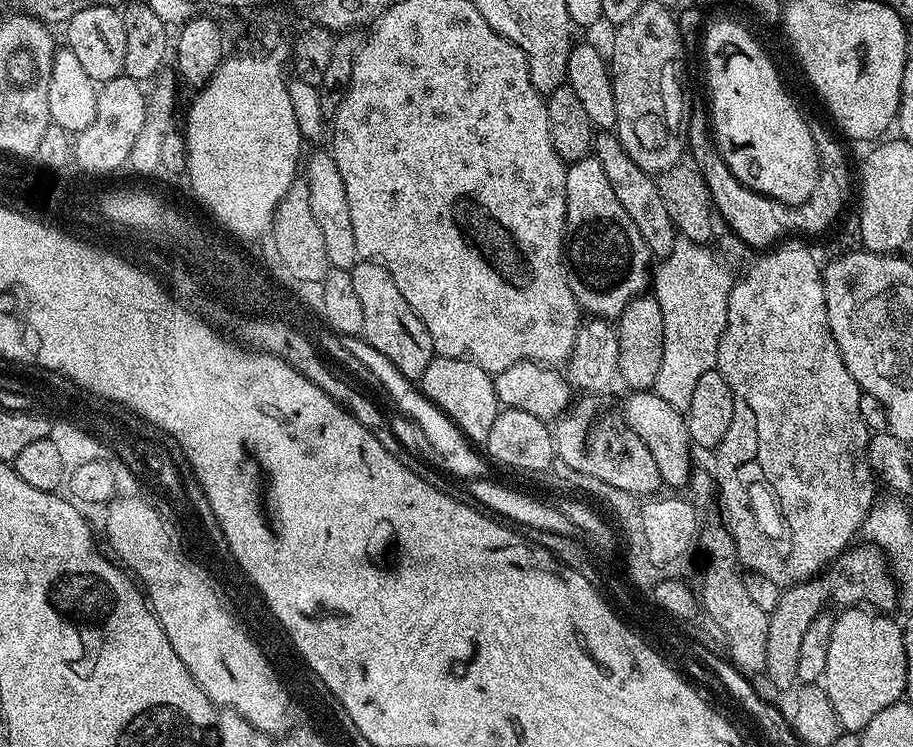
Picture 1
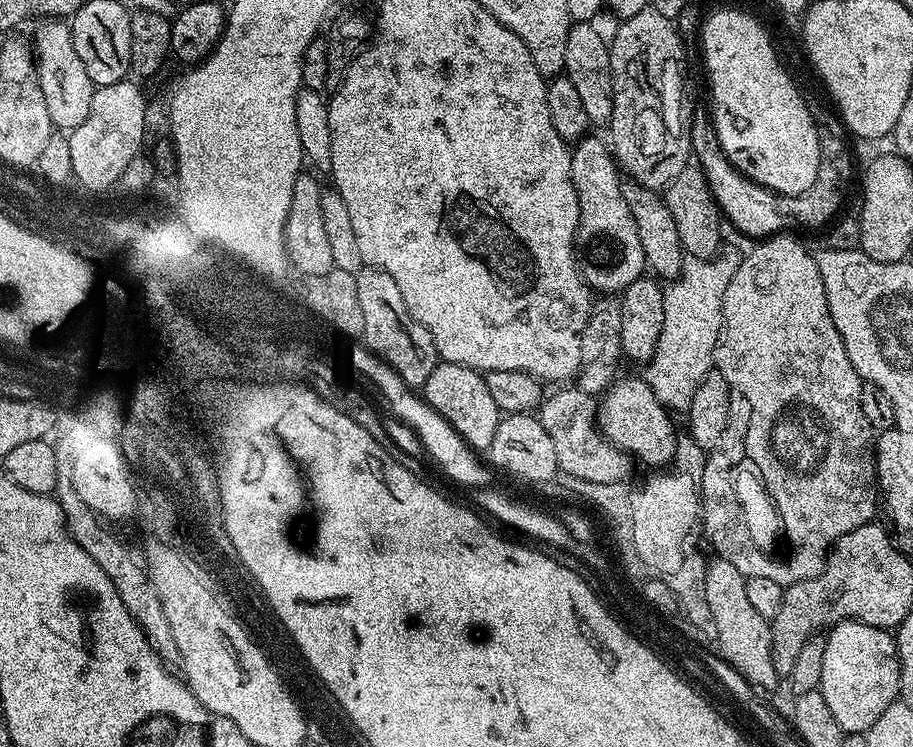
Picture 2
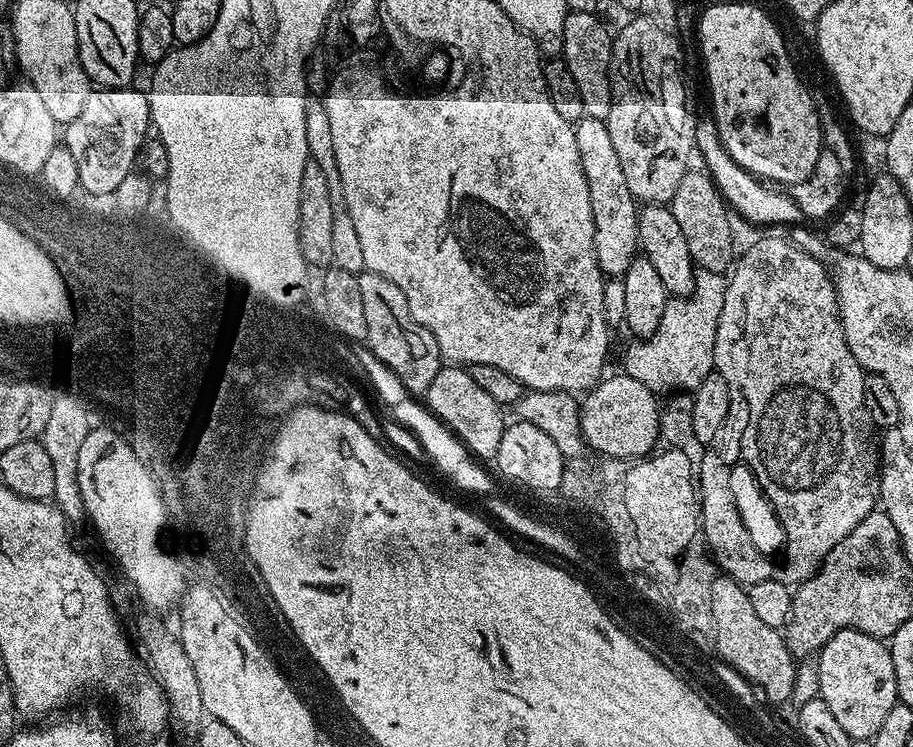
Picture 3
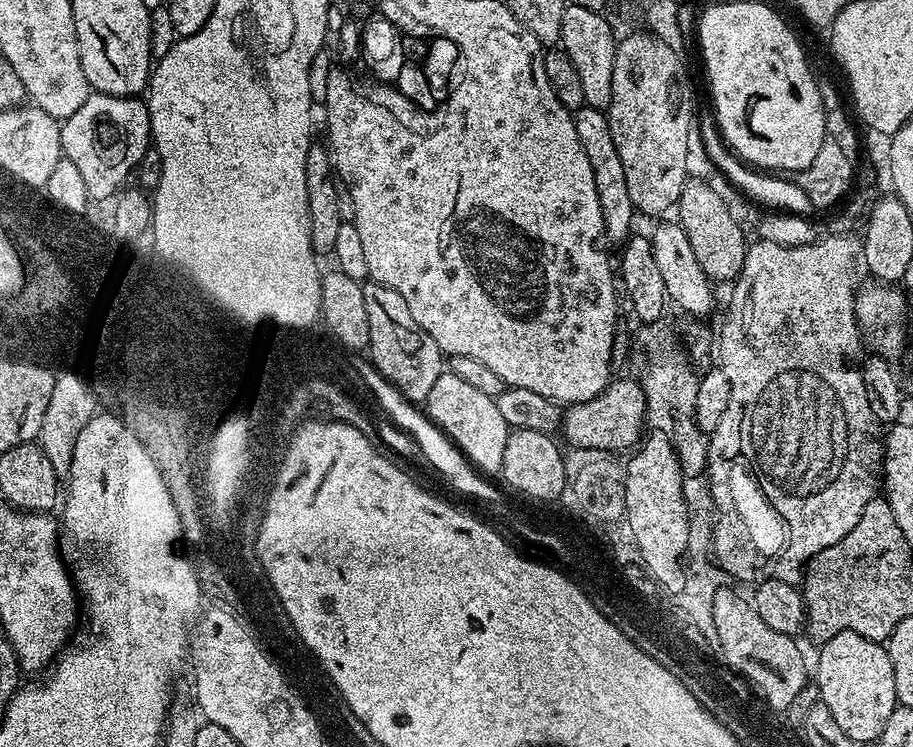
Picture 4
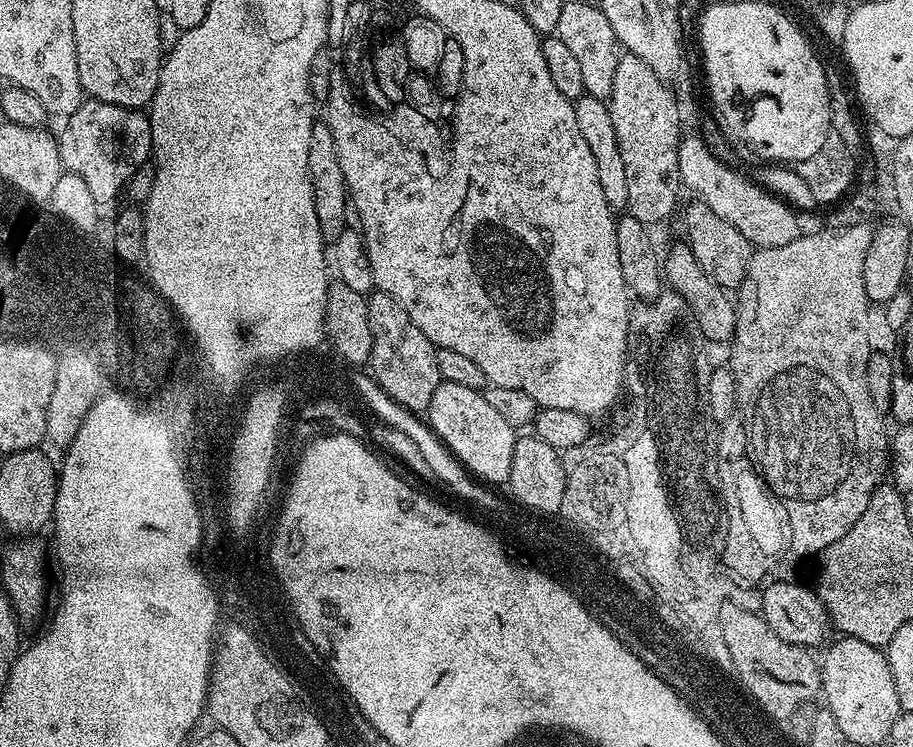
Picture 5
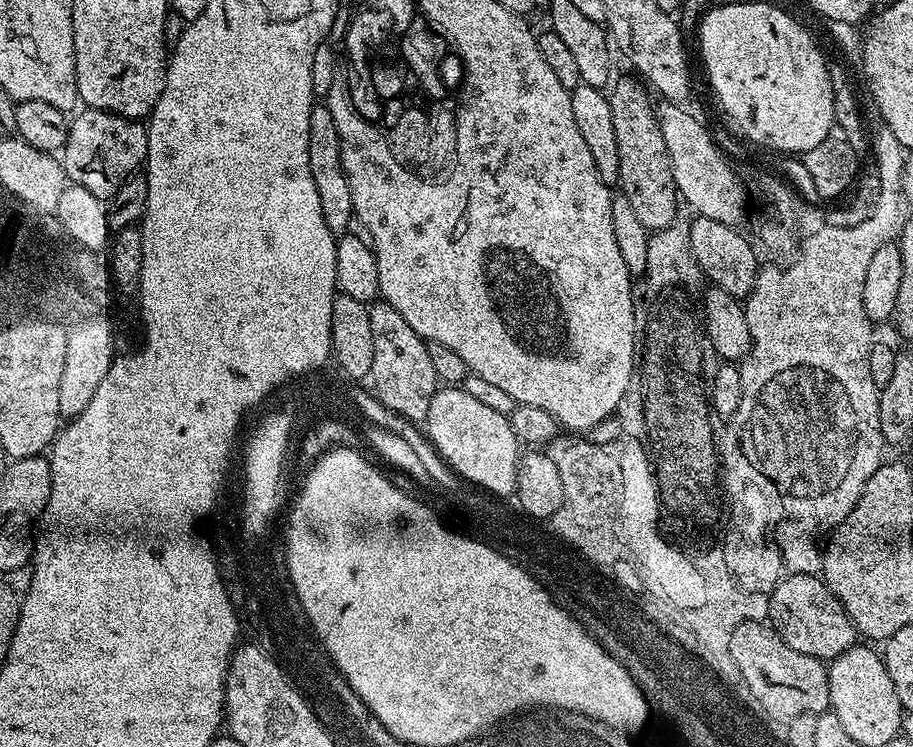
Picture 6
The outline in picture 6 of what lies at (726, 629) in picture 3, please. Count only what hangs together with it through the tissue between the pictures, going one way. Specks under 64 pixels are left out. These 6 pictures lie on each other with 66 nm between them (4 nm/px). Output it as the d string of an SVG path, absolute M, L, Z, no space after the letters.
M742 622L730 638L730 655L744 679L747 695L753 696L751 699L764 716L769 716L769 721L778 722L782 716L788 717L794 704L800 709L814 707L818 713L829 711L828 669L825 661L798 654L798 650L786 646L780 634L767 623Z

